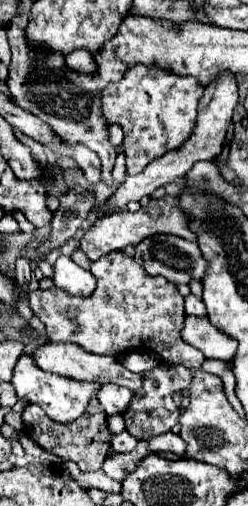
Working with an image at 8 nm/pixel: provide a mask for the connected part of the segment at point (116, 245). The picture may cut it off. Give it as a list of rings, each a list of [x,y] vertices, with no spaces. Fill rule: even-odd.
[[[164,196],[160,200],[150,200],[144,208],[140,208],[138,212],[128,212],[128,210],[120,210],[120,212],[112,212],[106,214],[102,218],[98,218],[88,232],[84,232],[82,240],[80,240],[80,250],[90,258],[90,260],[98,260],[102,254],[114,252],[114,250],[124,250],[126,246],[134,246],[138,244],[142,238],[148,238],[152,234],[174,234],[186,240],[196,242],[192,230],[186,224],[186,216],[182,214],[178,200],[174,196]]]

